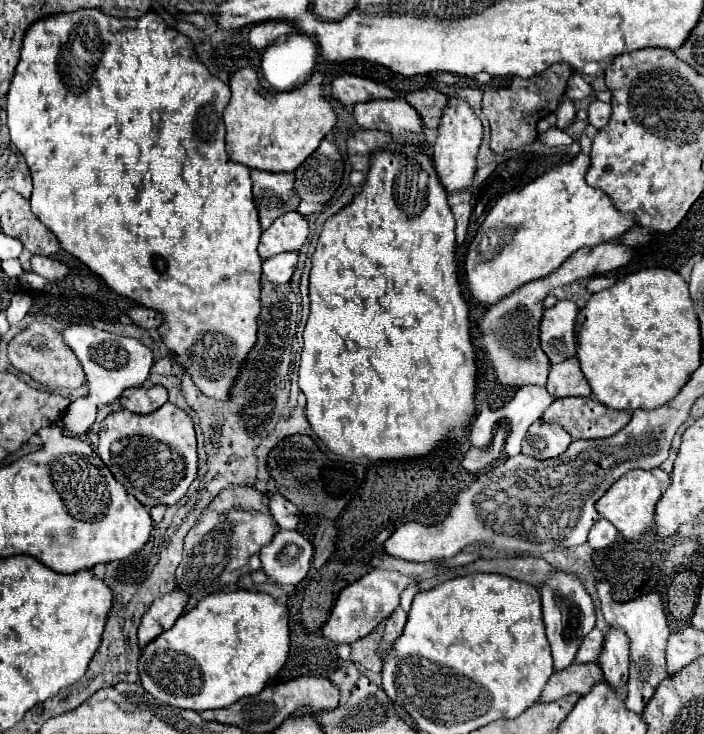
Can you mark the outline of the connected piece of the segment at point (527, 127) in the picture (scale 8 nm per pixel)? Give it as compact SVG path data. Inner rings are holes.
M557 63L545 69L541 75L531 79L513 77L509 87L499 87L497 91L483 93L481 110L491 125L491 149L495 153L503 153L531 143L535 139L537 121L557 109L569 75L573 75L573 67L569 67L569 63Z

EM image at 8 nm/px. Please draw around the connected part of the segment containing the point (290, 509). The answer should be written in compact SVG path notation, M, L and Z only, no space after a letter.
M271 493L269 509L271 509L279 529L297 529L297 525L299 525L299 511L297 511L297 507L291 501L281 497L279 493Z

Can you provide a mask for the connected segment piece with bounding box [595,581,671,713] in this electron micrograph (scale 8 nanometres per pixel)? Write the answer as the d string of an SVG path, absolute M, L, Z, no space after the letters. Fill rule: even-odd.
M597 581L597 597L601 601L601 613L607 621L609 627L617 627L623 629L629 639L629 683L627 683L627 701L625 705L635 711L641 713L643 707L647 705L647 701L651 699L651 695L655 693L655 687L667 677L667 669L665 669L665 645L669 639L669 627L667 627L667 617L663 611L663 603L661 603L661 593L659 593L659 585L655 589L651 589L649 593L643 593L631 601L625 603L617 603L612 598L610 584L606 581Z

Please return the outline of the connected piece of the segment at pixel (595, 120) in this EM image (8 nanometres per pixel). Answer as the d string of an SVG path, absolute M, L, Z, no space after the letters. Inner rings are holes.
M593 99L587 107L587 113L589 113L589 123L597 129L605 127L609 117L611 117L611 105L609 103L603 103L599 99Z

